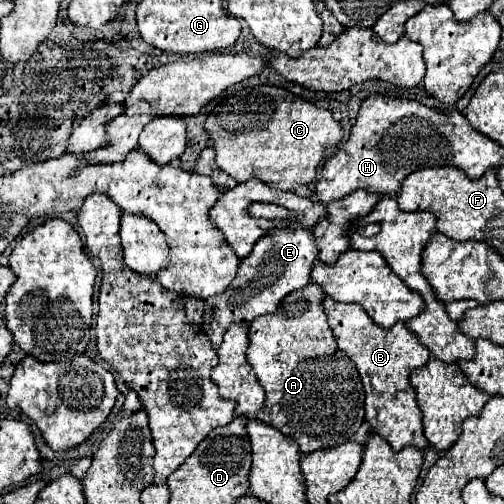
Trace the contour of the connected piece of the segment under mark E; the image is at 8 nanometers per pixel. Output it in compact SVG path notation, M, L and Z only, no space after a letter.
M296 226L296 228L276 228L270 234L262 236L252 252L240 260L238 274L224 290L224 294L216 294L206 298L204 306L204 322L202 328L212 340L212 346L218 348L222 344L222 336L232 322L250 324L254 318L262 314L276 312L280 300L292 290L304 288L310 282L312 264L318 258L318 246L312 228Z

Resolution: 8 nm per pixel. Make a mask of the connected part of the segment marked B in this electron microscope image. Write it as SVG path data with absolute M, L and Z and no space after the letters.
M326 296L322 306L338 348L350 356L360 372L366 392L366 420L370 422L372 430L386 438L394 450L404 446L426 448L428 440L422 434L422 412L416 404L410 372L430 360L430 350L420 344L420 340L406 328L404 322L396 322L392 328L382 328L366 314L360 304L342 304Z

